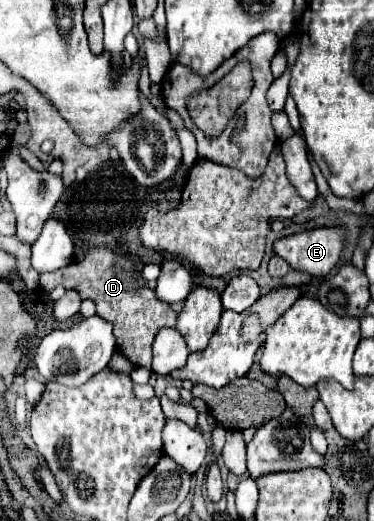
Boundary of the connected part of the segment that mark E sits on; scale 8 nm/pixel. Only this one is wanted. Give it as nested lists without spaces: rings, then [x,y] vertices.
[[[321,227],[275,241],[275,253],[283,257],[291,269],[305,271],[313,277],[329,275],[341,255],[343,229]]]

